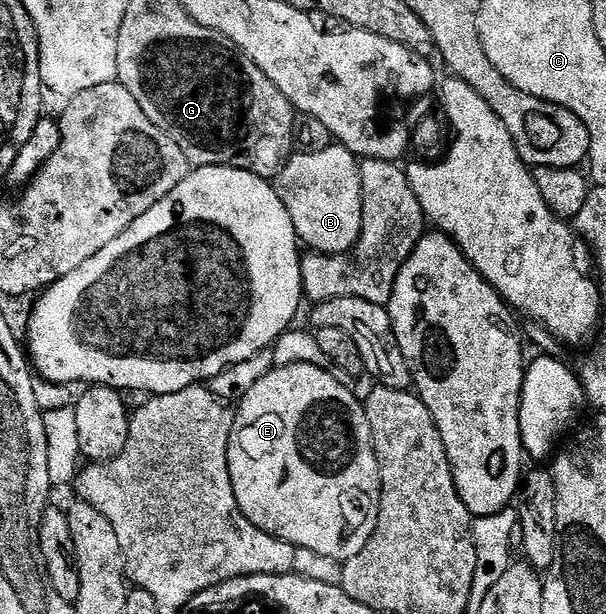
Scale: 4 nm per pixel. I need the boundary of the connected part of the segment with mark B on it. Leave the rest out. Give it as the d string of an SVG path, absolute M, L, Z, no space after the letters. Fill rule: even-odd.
M336 143L315 155L294 152L277 174L275 188L279 199L283 199L283 207L287 207L287 215L291 215L291 223L297 228L297 240L302 246L309 245L305 247L312 252L326 255L347 253L357 246L363 227L363 187L359 158L354 153Z

